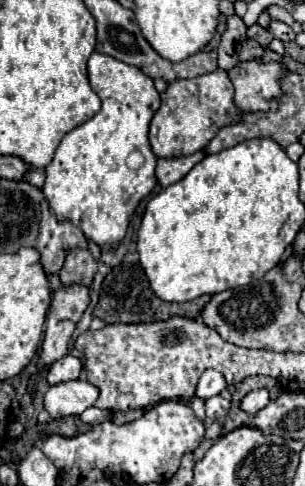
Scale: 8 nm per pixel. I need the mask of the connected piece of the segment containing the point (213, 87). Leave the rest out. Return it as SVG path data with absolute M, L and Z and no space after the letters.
M217 70L193 80L177 80L169 84L167 92L161 94L161 108L155 112L149 128L149 142L157 158L189 156L205 148L213 136L233 120L239 120L241 112L235 108L233 116L233 84L227 72Z

